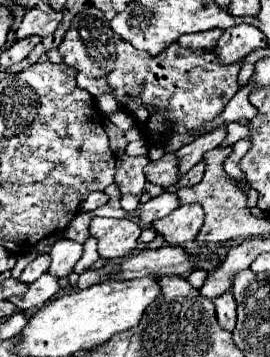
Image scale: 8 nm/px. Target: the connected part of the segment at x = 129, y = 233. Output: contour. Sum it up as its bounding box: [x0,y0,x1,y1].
[90,217,140,259]

